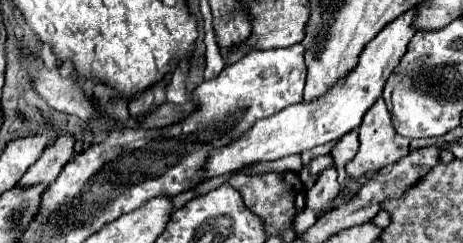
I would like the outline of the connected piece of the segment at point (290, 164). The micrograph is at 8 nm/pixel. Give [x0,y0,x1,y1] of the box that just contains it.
[238,155,303,175]

